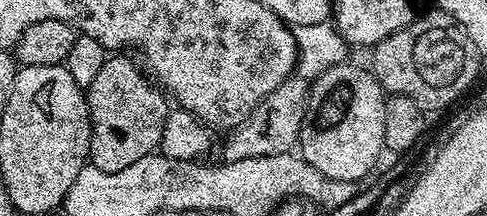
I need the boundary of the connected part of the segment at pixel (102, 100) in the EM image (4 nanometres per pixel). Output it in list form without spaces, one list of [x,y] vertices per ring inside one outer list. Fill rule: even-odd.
[[[127,55],[108,56],[105,67],[101,67],[93,83],[85,90],[87,110],[91,116],[89,161],[101,171],[121,171],[130,167],[137,163],[137,159],[145,159],[145,155],[156,152],[162,143],[162,132],[169,114],[168,98],[164,90],[152,83],[148,74],[140,69]]]

